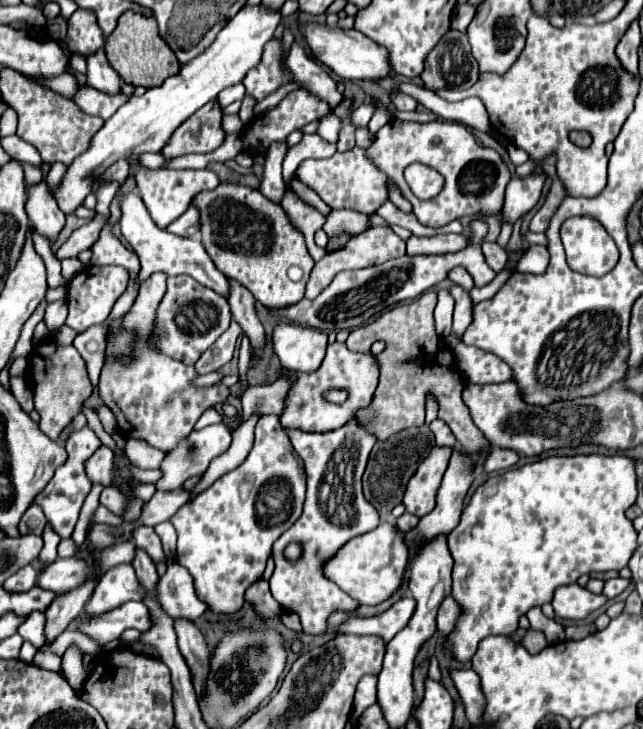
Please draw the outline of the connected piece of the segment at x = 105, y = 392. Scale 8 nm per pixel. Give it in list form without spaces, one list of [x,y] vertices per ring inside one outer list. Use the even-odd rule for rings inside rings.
[[[154,272],[144,280],[140,286],[140,294],[130,308],[130,312],[124,318],[124,328],[134,330],[138,336],[136,350],[132,364],[122,366],[120,362],[110,362],[102,368],[100,374],[100,396],[104,404],[114,412],[118,420],[118,432],[124,438],[144,438],[150,446],[168,452],[180,438],[186,438],[190,430],[194,430],[196,420],[202,416],[202,412],[214,404],[220,404],[230,392],[226,386],[206,386],[196,388],[190,384],[192,378],[196,378],[196,372],[192,366],[186,366],[174,358],[168,358],[154,348],[150,348],[150,334],[154,326],[156,306],[160,304],[160,298],[166,290],[166,274]]]

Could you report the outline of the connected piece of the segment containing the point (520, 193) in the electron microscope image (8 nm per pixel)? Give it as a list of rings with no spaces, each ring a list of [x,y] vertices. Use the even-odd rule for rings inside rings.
[[[532,172],[528,174],[526,178],[518,178],[514,176],[506,188],[506,204],[504,204],[504,210],[502,210],[502,218],[504,222],[516,222],[522,214],[526,214],[530,208],[536,206],[540,194],[542,194],[542,188],[544,188],[544,182],[546,182],[546,174],[540,172]]]

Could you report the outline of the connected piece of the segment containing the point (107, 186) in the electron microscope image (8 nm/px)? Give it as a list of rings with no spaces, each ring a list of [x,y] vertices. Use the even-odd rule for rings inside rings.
[[[108,180],[108,182],[102,182],[102,184],[96,188],[96,192],[94,192],[94,196],[96,196],[96,212],[100,212],[100,214],[104,214],[104,216],[110,216],[108,206],[110,206],[114,194],[118,192],[118,186],[120,186],[120,184],[118,184],[116,180]]]

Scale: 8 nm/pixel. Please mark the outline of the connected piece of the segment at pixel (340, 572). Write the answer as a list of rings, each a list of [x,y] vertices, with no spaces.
[[[382,522],[378,528],[356,536],[348,544],[344,544],[330,560],[322,564],[322,574],[358,604],[376,606],[378,602],[388,600],[396,592],[396,586],[400,586],[400,578],[404,578],[406,564],[408,548],[402,534],[396,530],[394,524]]]

